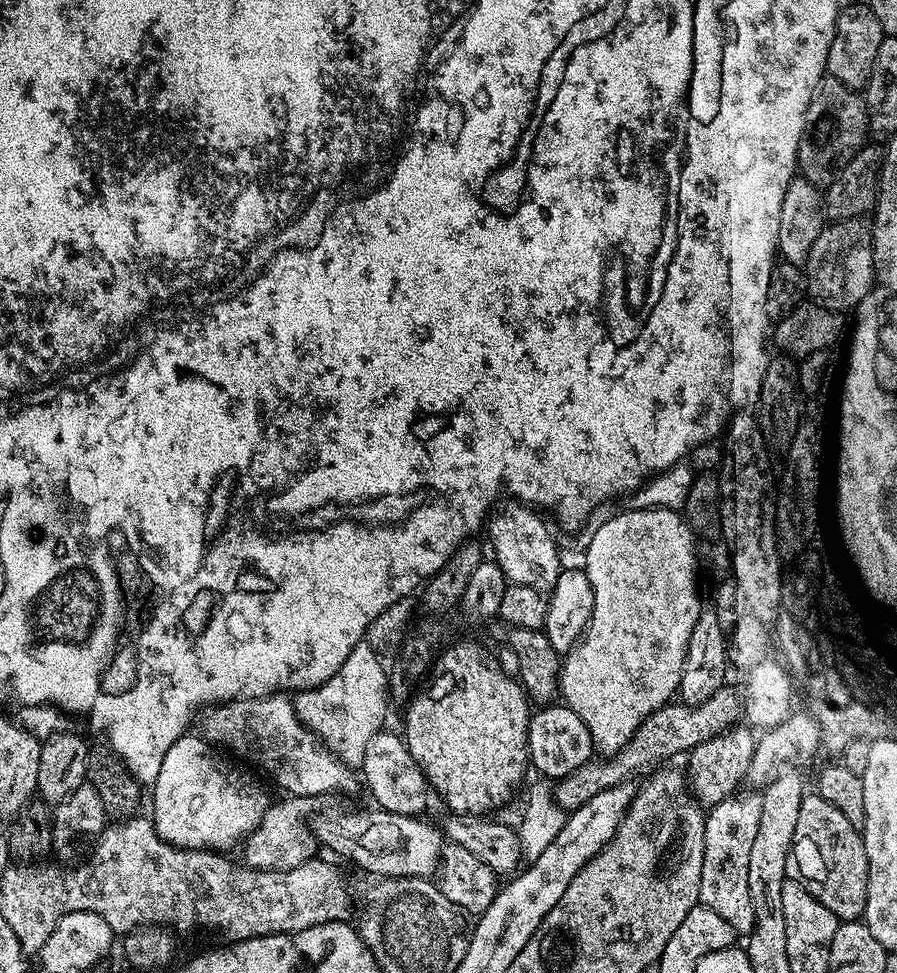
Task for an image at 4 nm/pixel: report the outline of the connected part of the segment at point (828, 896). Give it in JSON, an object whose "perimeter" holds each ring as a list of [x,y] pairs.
{"perimeter":[[[819,794],[805,795],[798,810],[798,822],[794,830],[792,847],[788,849],[785,877],[801,885],[818,903],[837,917],[840,922],[856,922],[864,915],[864,903],[868,897],[868,863],[857,825],[850,823],[846,814]]]}

